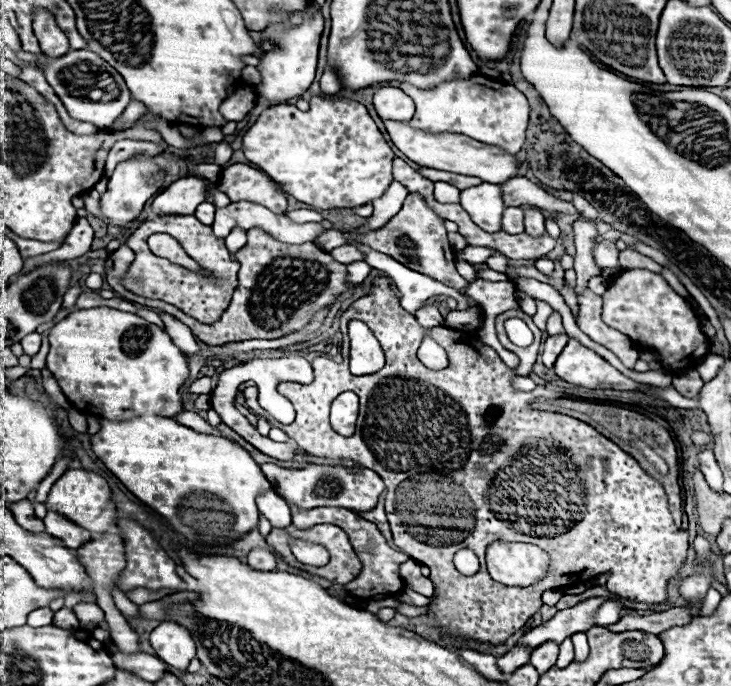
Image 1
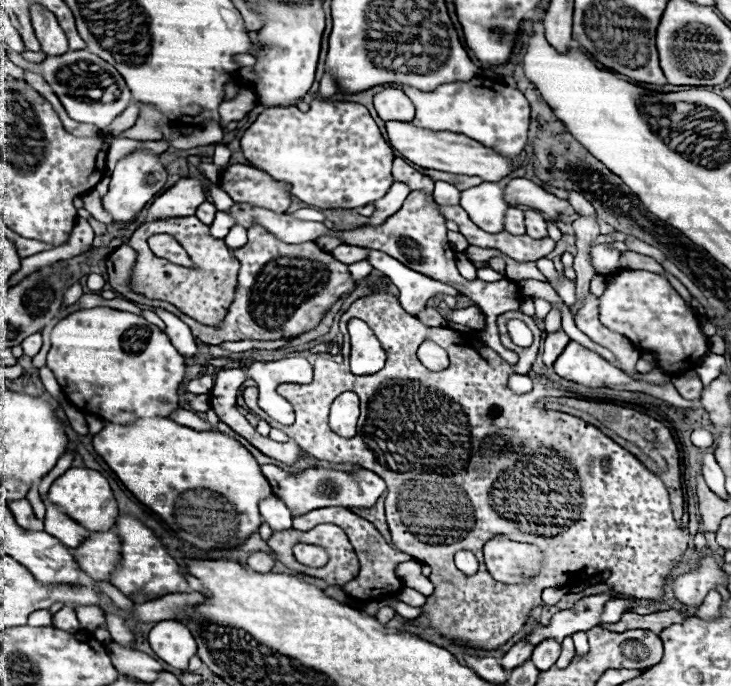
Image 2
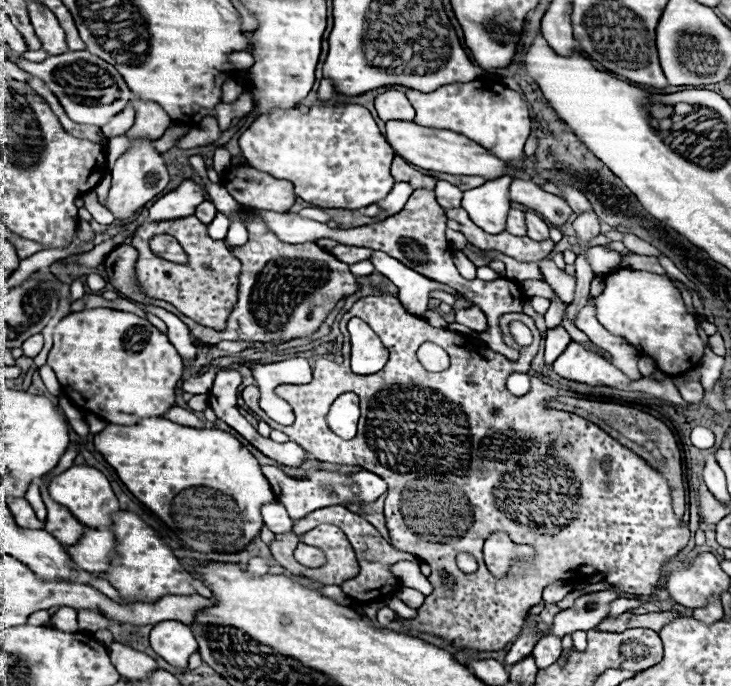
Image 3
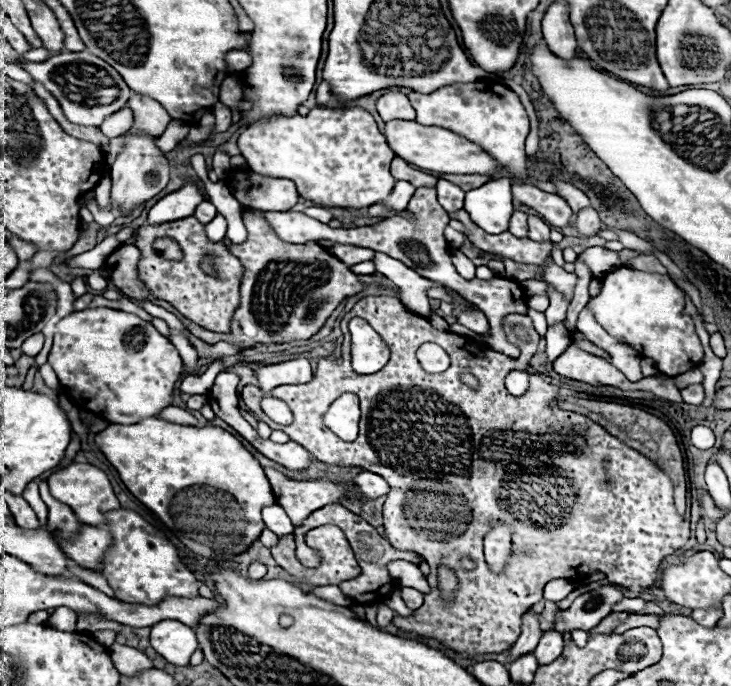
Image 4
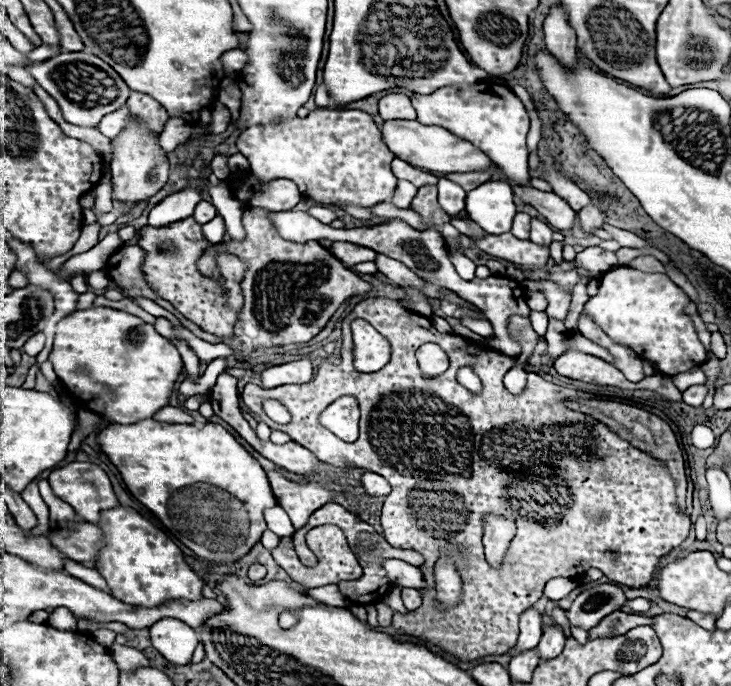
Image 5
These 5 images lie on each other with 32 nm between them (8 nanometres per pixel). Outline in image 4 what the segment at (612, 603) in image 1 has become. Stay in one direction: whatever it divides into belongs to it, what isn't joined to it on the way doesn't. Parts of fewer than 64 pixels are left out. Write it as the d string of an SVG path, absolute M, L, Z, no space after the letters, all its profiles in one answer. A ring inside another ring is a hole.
M623 598L618 604L613 607L613 612L623 612L628 610L628 612L640 612L646 608L646 600L642 598Z

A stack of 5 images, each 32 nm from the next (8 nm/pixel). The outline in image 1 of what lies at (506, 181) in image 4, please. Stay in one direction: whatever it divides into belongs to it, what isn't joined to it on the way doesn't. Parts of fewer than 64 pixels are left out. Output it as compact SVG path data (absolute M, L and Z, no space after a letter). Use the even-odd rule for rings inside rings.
M482 182L480 186L466 188L462 190L460 204L482 230L502 230L502 214L506 210L506 204L502 200L502 184Z

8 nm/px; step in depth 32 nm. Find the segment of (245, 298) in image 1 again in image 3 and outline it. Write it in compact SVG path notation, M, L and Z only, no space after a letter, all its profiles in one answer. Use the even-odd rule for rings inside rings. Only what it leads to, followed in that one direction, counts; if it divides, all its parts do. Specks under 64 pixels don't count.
M248 216L246 228L248 242L232 248L232 254L242 262L242 274L238 286L238 304L228 320L228 328L224 332L216 332L182 318L192 336L200 342L288 342L294 338L306 338L320 328L320 324L342 298L360 290L358 280L348 270L348 264L336 260L316 242L286 244L278 240L268 226L264 226L260 216Z

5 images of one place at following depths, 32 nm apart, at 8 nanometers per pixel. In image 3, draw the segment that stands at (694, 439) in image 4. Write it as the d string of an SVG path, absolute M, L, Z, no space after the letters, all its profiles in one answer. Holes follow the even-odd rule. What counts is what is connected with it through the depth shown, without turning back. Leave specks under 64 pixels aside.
M698 426L691 431L690 440L695 447L708 449L714 445L715 435L708 428Z

